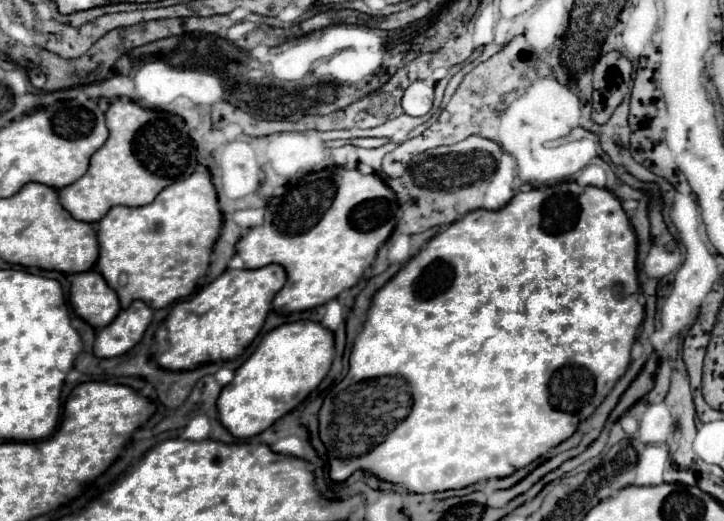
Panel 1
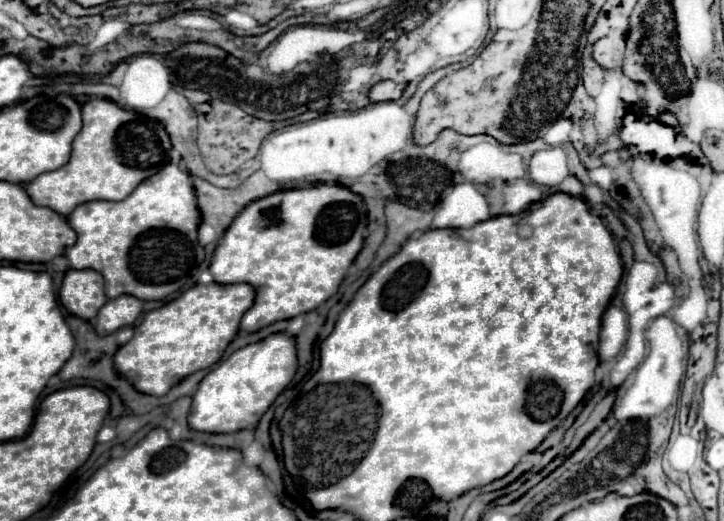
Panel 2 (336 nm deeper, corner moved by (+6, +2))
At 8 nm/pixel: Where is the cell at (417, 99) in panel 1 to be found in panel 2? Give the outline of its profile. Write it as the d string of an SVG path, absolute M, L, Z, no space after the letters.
M383 80L377 82L371 90L369 90L369 100L371 102L385 102L385 100L399 100L401 92L403 92L403 84L395 84L391 80Z

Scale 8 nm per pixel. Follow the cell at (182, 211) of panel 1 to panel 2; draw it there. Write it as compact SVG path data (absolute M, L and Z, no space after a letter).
M167 164L147 180L143 180L125 200L107 202L93 200L79 204L69 216L69 226L77 234L77 242L65 250L65 258L71 268L93 268L105 278L107 298L117 298L121 294L137 296L139 300L163 300L187 284L191 270L197 266L197 228L199 228L199 209L189 180L189 172Z

